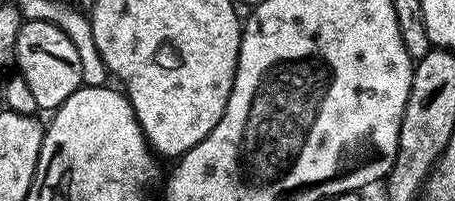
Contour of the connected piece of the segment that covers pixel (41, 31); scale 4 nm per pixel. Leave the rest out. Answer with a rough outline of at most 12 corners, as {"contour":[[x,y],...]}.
{"contour":[[25,21],[16,70],[37,111],[56,110],[82,84],[62,28]]}

